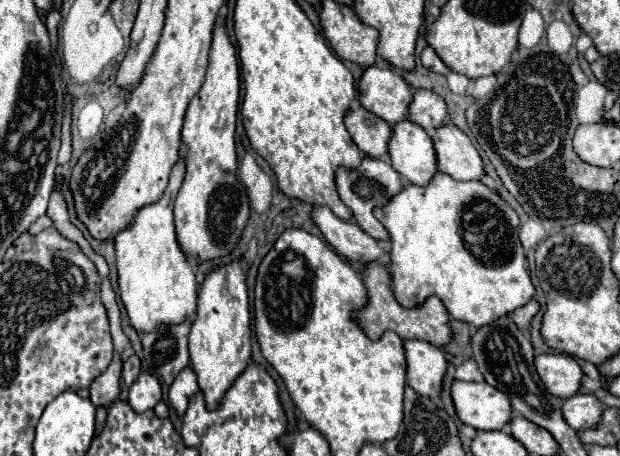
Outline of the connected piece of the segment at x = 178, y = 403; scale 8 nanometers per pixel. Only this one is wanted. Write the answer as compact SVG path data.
M188 365L188 367L184 367L184 369L176 375L176 379L174 379L174 383L170 385L170 391L168 391L170 403L172 403L172 407L178 411L178 415L184 415L184 411L186 411L186 407L188 407L188 399L190 399L190 395L194 395L196 391L198 391L196 373L194 373L194 369Z

